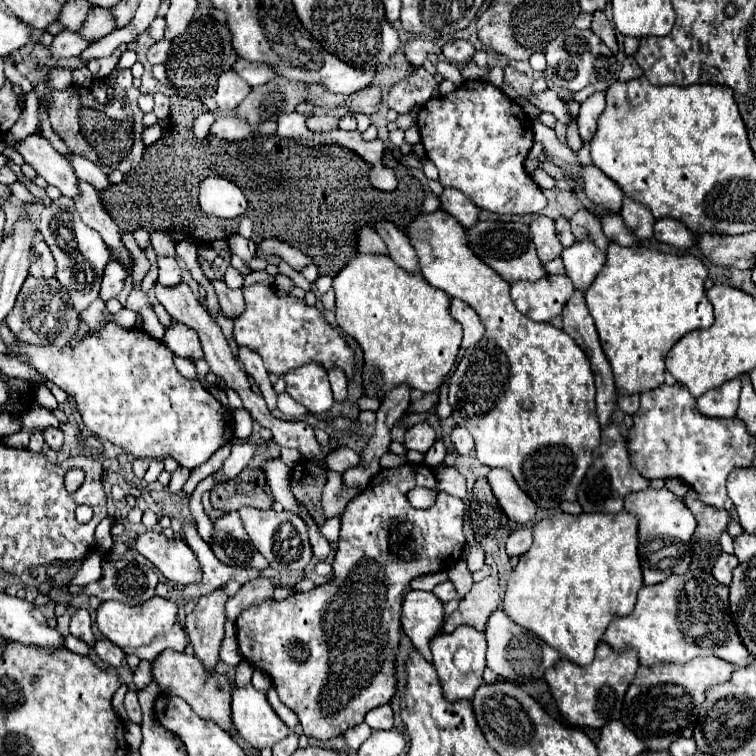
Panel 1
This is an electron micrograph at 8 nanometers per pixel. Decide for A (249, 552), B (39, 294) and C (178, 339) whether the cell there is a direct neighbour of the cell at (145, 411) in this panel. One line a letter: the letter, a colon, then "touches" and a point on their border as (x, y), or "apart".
A: apart
B: touches (42, 345)
C: touches (167, 348)

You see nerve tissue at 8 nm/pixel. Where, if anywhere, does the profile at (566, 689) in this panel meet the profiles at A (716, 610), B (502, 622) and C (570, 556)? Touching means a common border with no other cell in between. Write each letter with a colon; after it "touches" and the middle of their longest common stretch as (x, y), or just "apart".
A: touches (623, 650)
B: touches (551, 666)
C: touches (582, 665)

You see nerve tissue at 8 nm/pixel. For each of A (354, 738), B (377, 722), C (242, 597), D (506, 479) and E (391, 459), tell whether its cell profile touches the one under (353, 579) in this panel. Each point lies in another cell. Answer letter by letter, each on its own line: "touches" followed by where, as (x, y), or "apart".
A: touches (353, 727)
B: touches (373, 709)
C: touches (251, 605)
D: apart
E: touches (395, 467)

